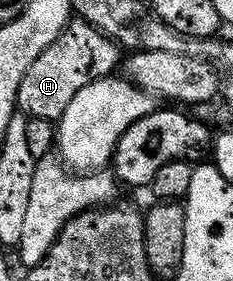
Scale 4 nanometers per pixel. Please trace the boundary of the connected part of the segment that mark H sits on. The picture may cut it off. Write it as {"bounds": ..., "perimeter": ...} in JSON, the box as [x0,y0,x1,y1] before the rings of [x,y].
{"bounds":[17,19,119,117],"perimeter":[[[74,19],[63,29],[62,34],[42,52],[39,57],[24,71],[24,79],[20,79],[17,108],[32,117],[61,117],[64,107],[72,100],[72,95],[80,91],[80,87],[88,87],[95,77],[109,74],[117,59],[119,50],[115,42],[105,33],[81,19]]]}

